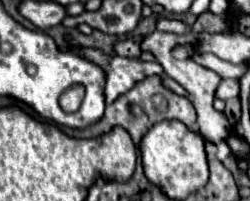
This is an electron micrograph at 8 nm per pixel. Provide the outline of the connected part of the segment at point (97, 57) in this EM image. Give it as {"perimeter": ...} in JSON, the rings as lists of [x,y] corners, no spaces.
{"perimeter":[[[80,49],[74,51],[86,59],[90,59],[92,63],[100,65],[106,71],[106,101],[114,103],[120,95],[128,93],[134,83],[142,81],[144,77],[150,75],[158,75],[164,77],[164,69],[162,65],[154,59],[154,61],[140,61],[140,59],[130,59],[130,57],[110,57],[98,49]]]}

